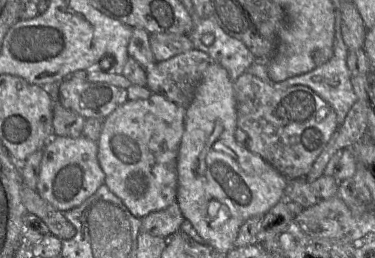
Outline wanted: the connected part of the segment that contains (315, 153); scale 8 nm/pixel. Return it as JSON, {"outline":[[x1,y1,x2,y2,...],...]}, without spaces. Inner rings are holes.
{"outline":[[247,71,234,82,234,87,237,127,248,136,248,150,263,158,287,179,306,178,339,126,336,112,307,86,278,90]]}

